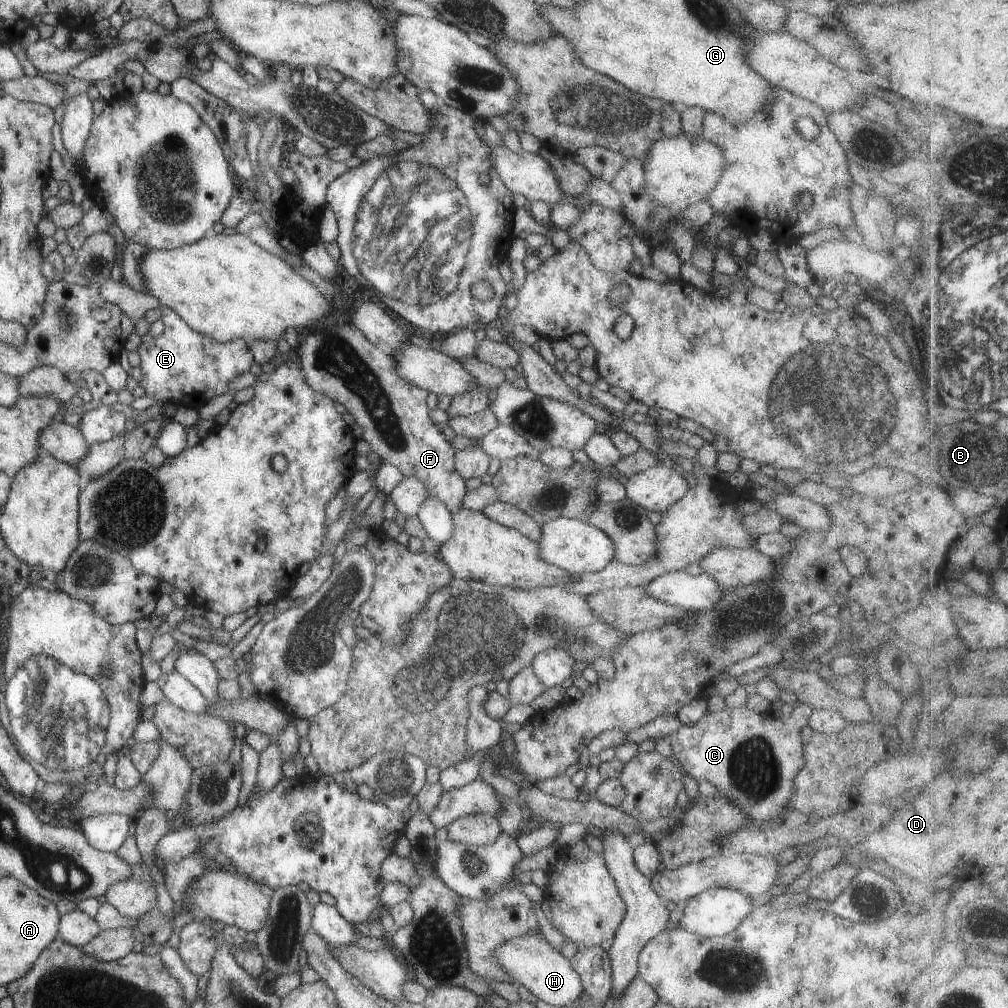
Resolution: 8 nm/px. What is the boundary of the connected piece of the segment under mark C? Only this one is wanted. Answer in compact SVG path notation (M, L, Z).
M798 703L785 716L758 715L743 705L706 712L696 723L681 725L669 736L670 759L696 782L709 782L744 815L764 826L778 825L793 792L792 780L804 763L799 730L807 724L811 709L808 704Z

